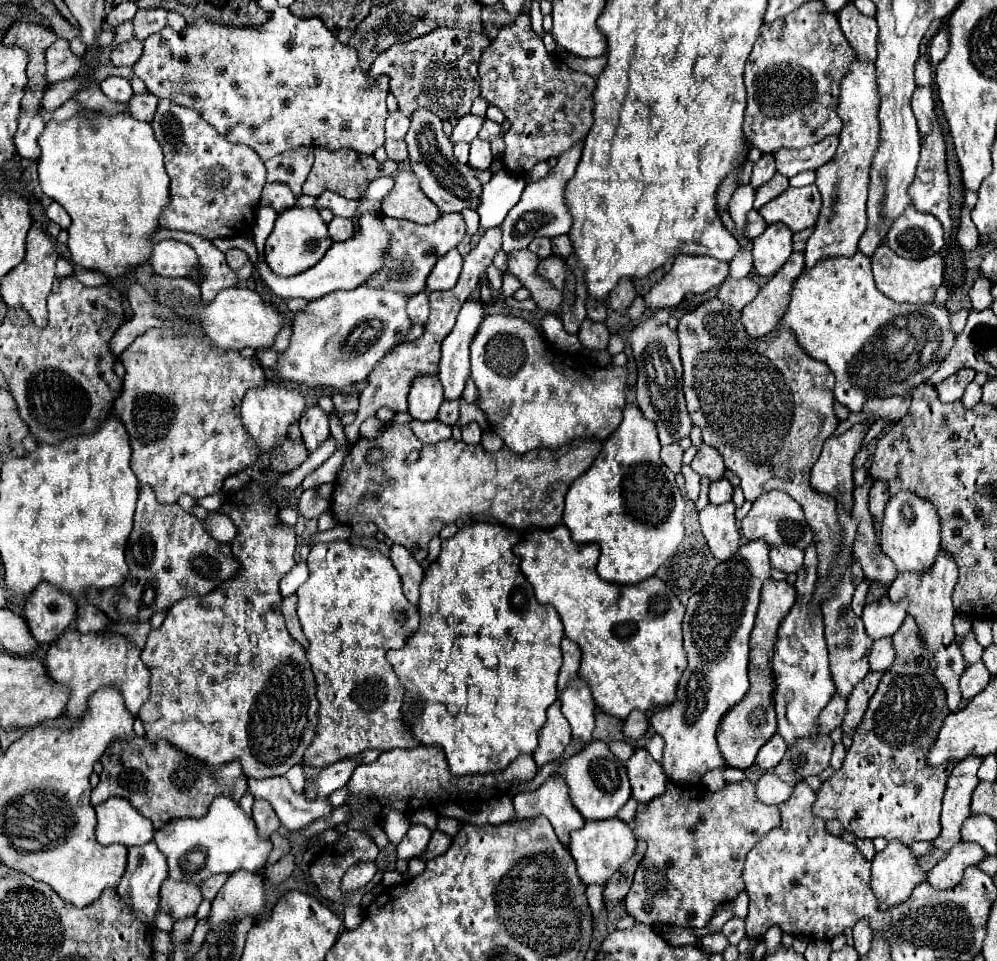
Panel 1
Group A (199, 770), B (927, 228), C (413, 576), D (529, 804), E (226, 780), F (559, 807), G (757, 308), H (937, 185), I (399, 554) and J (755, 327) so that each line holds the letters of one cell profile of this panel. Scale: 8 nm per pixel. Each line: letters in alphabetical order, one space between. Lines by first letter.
A E
B
C I
D F
G J
H

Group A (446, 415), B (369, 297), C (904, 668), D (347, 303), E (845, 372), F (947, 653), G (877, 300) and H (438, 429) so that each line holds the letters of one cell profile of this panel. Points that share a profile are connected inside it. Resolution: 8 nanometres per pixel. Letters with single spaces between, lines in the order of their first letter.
A
B D
C
E G
F
H

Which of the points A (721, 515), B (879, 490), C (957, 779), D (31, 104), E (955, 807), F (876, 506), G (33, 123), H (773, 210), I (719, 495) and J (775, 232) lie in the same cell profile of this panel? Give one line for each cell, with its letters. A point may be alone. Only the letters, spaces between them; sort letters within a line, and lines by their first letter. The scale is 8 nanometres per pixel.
A
B F
C E
D
G
H
I
J

